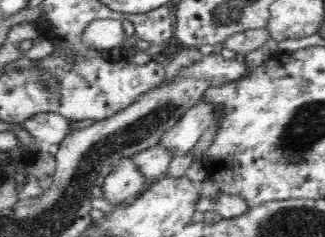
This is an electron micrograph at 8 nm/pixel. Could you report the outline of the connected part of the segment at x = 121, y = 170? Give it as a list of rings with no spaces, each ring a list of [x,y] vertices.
[[[123,158],[118,164],[113,165],[113,171],[109,175],[101,179],[103,198],[112,205],[126,201],[145,189],[145,179],[132,159]]]

